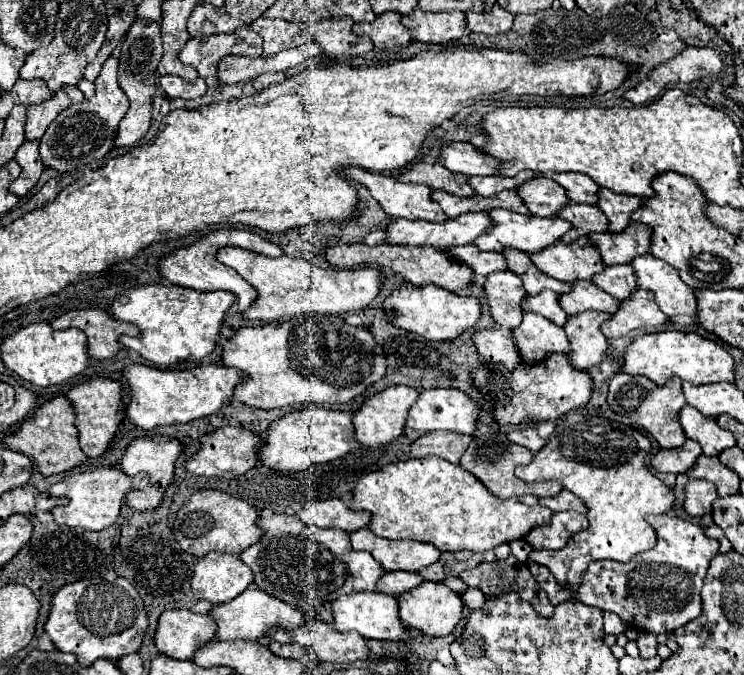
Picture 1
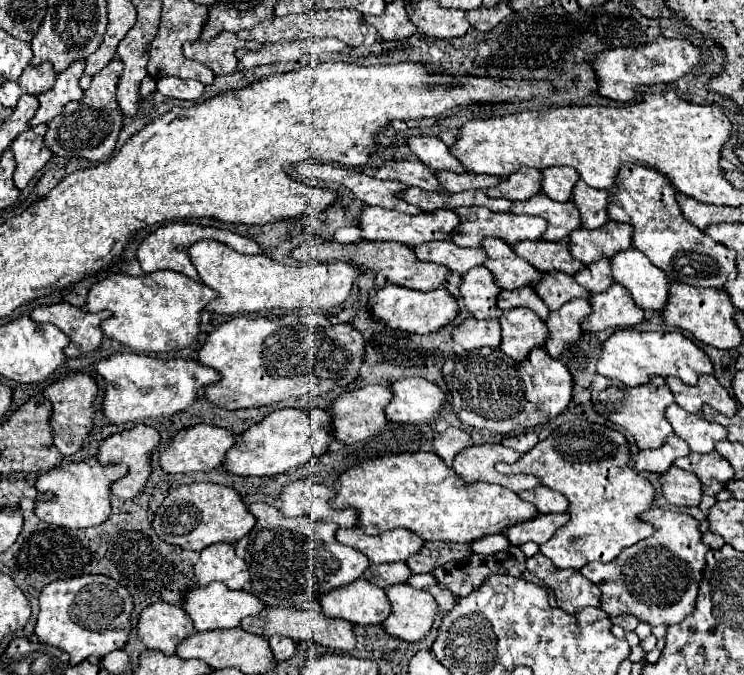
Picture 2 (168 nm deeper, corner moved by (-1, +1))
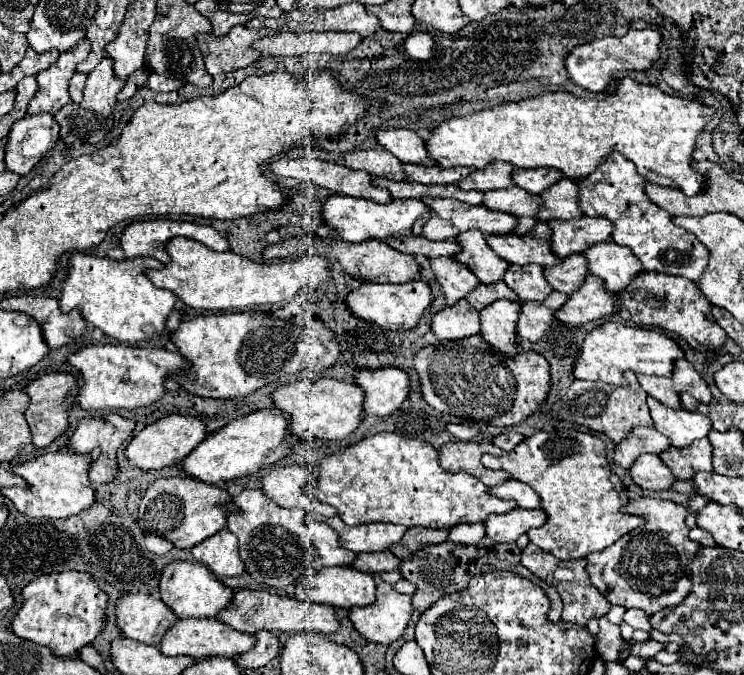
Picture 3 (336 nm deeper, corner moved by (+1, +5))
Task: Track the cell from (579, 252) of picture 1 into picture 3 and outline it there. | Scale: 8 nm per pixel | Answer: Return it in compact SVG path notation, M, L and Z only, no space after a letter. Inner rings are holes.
M538 223L528 235L490 235L488 245L514 265L538 263L542 267L552 267L560 263L560 257L550 249L552 235L546 223Z

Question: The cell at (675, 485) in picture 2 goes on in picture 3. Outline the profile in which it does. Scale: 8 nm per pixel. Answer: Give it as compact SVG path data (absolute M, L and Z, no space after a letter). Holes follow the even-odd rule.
M642 455L630 469L636 485L648 491L664 491L670 489L676 481L672 471L664 467L664 461L658 455Z

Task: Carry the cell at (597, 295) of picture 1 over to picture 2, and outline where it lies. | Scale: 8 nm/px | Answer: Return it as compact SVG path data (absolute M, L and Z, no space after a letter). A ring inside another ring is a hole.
M560 271L542 273L542 279L538 283L530 283L530 287L538 293L538 297L546 303L550 311L556 311L558 307L562 307L562 303L574 297L588 299L588 291L584 287L578 287L572 275Z

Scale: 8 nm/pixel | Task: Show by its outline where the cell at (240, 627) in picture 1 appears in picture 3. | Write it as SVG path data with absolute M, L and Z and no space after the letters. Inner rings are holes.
M174 561L164 567L160 577L160 597L178 615L178 619L212 619L224 607L232 607L232 589L218 581L204 565Z

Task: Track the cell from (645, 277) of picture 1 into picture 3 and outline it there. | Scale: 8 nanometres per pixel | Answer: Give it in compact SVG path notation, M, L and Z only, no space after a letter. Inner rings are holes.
M614 241L596 243L588 247L584 255L588 257L590 273L606 281L606 289L612 293L624 291L624 287L628 287L628 283L632 283L632 279L644 269L636 255L632 255L632 249Z

